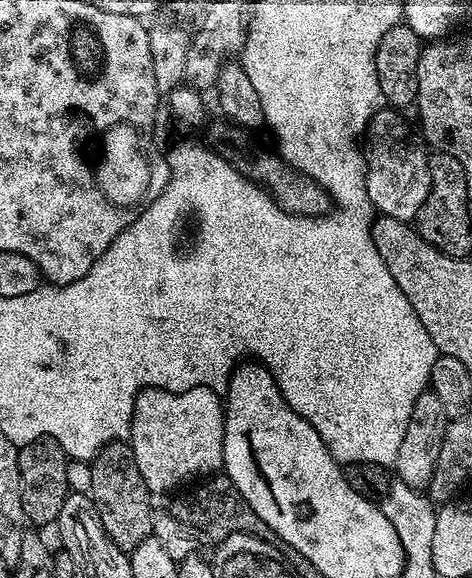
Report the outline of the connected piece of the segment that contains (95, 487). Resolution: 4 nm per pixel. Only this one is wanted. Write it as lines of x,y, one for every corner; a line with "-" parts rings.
127,440
111,441
109,445
104,446
90,462
92,468
92,489
90,496
96,513
100,517
100,522
104,528
104,534
121,549
122,552
130,554
133,549
147,537
153,536
153,518
152,501
154,494
146,487
142,479
142,471
138,471
138,463
132,454
132,446

